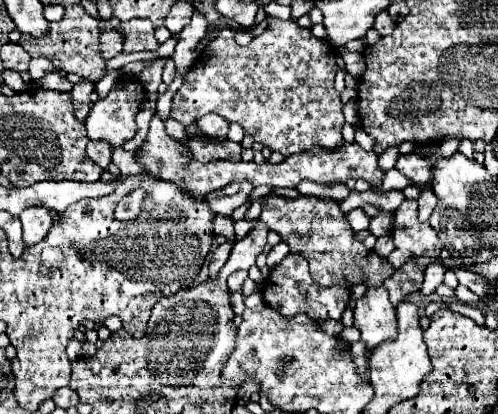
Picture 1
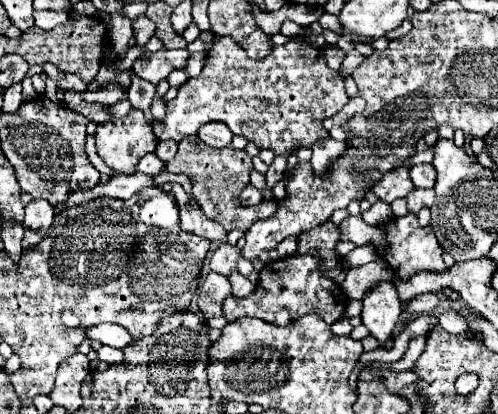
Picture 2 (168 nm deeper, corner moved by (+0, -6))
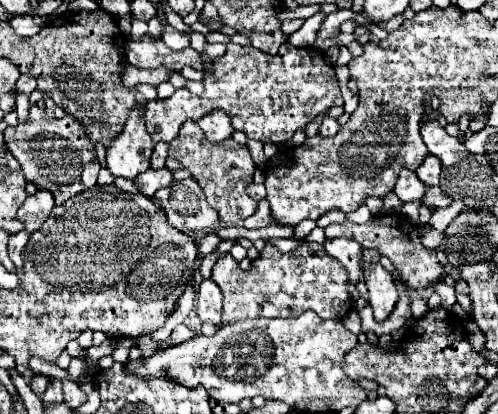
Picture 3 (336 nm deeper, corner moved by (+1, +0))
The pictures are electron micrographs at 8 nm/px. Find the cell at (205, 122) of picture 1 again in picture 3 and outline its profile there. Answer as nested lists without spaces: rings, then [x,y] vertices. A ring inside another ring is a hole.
[[[212,111],[204,119],[198,119],[196,123],[204,131],[206,139],[212,143],[220,143],[220,141],[228,139],[234,131],[234,127],[230,125],[230,117],[224,111]]]

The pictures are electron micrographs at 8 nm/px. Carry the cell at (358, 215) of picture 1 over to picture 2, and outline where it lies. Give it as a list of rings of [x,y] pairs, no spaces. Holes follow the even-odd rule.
[[[413,213],[396,218],[385,227],[371,226],[363,220],[361,215],[351,215],[342,221],[339,229],[341,229],[341,241],[352,242],[357,247],[368,244],[375,245],[379,257],[383,257],[401,279],[409,279],[417,271],[443,271],[447,267],[441,257],[443,249],[437,243],[433,229],[421,227]]]

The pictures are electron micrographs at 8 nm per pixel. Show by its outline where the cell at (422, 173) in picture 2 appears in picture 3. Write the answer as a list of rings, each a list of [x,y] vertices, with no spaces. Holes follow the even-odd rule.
[[[428,155],[426,161],[416,169],[416,175],[422,183],[426,183],[428,187],[432,185],[438,185],[440,181],[440,173],[442,173],[442,165],[440,165],[440,159],[434,157],[434,155]]]

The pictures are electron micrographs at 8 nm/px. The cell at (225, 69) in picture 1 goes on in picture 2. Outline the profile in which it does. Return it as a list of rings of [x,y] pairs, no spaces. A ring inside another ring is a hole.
[[[217,37],[211,51],[207,53],[201,75],[185,81],[177,89],[177,97],[167,103],[169,109],[163,123],[153,121],[155,137],[159,141],[181,141],[183,137],[197,135],[197,129],[203,123],[223,121],[225,125],[229,125],[233,135],[241,135],[247,141],[253,141],[259,149],[271,149],[275,155],[295,153],[301,147],[311,147],[315,141],[329,137],[329,131],[323,127],[323,119],[333,117],[349,101],[349,97],[345,95],[343,77],[327,67],[323,53],[325,49],[315,47],[307,41],[289,39],[283,45],[275,45],[269,57],[249,59],[249,55],[241,47],[237,47],[233,37]]]

